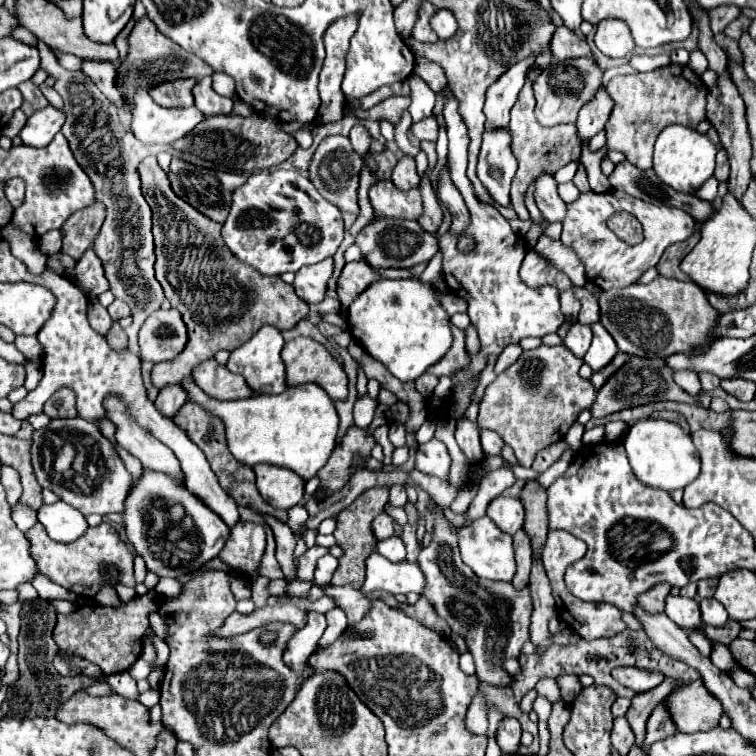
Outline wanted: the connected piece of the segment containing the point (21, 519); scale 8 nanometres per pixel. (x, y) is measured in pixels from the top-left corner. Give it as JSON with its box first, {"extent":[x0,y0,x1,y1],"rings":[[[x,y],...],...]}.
{"extent":[12,502,38,532],"rings":[[[20,502],[14,506],[12,520],[14,520],[14,524],[16,524],[22,532],[30,530],[30,528],[38,522],[38,518],[36,518],[36,510],[34,510],[34,508],[28,508],[26,504],[20,504]]]}

